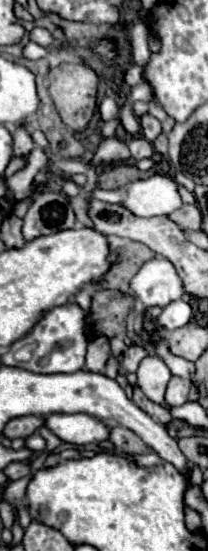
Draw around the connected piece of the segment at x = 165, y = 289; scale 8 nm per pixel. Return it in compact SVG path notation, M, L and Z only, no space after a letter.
M154 257L134 275L130 291L146 307L166 307L182 297L184 287L174 265L164 257Z

